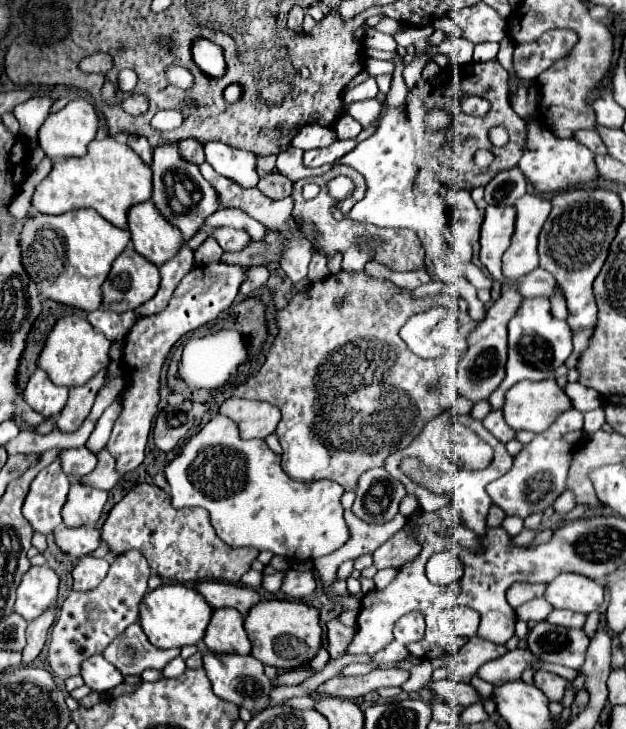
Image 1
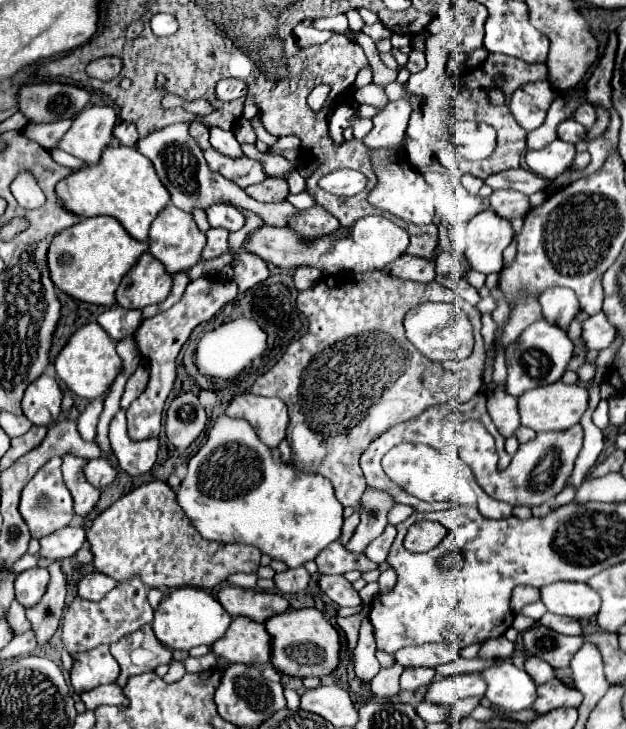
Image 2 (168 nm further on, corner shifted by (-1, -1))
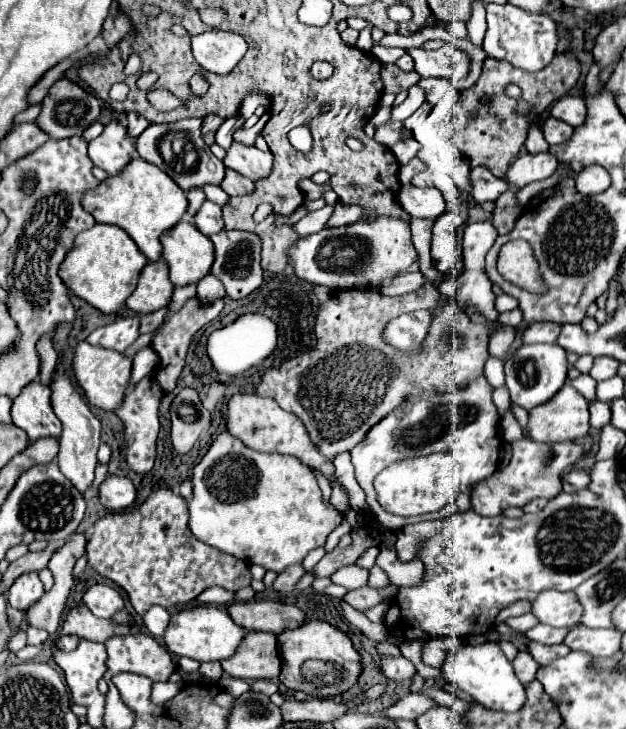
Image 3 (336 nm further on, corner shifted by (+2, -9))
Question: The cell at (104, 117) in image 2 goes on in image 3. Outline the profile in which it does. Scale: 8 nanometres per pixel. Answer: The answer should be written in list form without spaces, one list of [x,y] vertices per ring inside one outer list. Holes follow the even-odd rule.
[[[108,122],[102,134],[88,142],[88,158],[94,166],[116,176],[134,154],[134,140],[126,136],[126,128],[118,122]]]

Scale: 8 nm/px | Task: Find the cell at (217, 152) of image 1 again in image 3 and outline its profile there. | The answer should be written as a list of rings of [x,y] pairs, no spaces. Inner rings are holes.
[[[242,114],[234,116],[232,120],[224,120],[224,124],[222,124],[222,126],[218,128],[218,132],[216,132],[216,144],[218,144],[220,148],[228,150],[230,144],[232,144],[232,132],[234,132],[236,128],[240,128],[242,124],[244,124]]]

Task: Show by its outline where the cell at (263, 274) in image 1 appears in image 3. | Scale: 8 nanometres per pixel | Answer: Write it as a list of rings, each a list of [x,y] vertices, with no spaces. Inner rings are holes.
[[[224,230],[220,234],[210,236],[214,244],[214,264],[212,264],[212,274],[216,274],[224,288],[226,296],[232,300],[246,298],[250,292],[260,288],[262,284],[262,266],[260,266],[260,238],[256,234],[248,232],[238,232],[238,230]]]

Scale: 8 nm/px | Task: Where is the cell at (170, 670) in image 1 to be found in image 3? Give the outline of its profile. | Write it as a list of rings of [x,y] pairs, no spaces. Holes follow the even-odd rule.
[[[156,682],[152,688],[152,702],[162,706],[180,690],[180,682]]]

